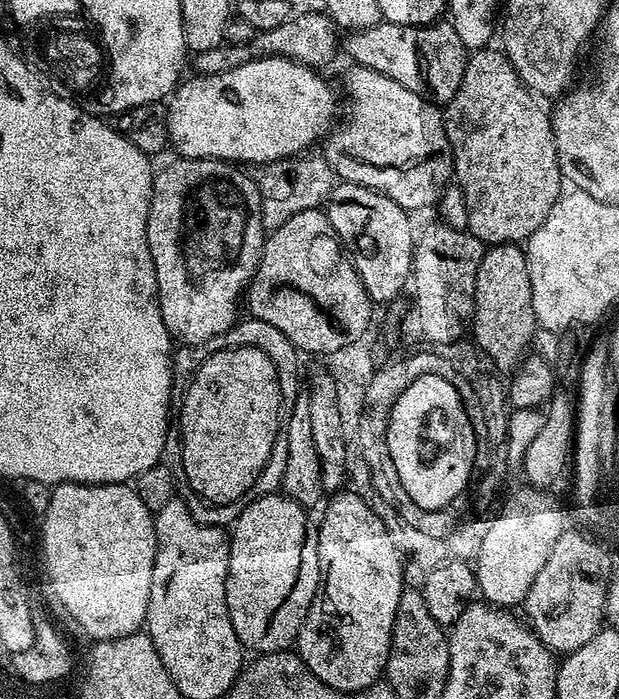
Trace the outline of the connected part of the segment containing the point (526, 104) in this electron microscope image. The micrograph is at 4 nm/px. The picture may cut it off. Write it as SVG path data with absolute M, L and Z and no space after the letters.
M492 46L481 48L469 55L468 65L464 68L462 82L458 86L454 98L447 104L444 112L444 129L448 135L448 144L452 147L454 180L455 183L460 183L460 192L464 195L464 216L468 219L466 228L473 236L477 236L481 242L488 246L527 241L528 237L534 235L538 230L538 226L542 226L542 222L546 222L550 210L556 205L557 200L562 195L562 187L560 188L562 177L560 167L558 166L558 154L552 138L549 115L532 101L534 99L533 93L522 83L516 69L512 66L511 59L505 53L503 56L502 53L495 52L494 48Z

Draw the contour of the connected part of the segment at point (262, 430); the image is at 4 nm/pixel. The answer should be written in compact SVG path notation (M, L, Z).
M227 348L221 352L215 352L210 358L206 358L206 362L202 362L202 366L197 372L192 373L187 381L188 389L184 392L184 401L180 404L180 425L178 431L180 434L180 457L184 463L183 479L188 479L188 484L201 496L204 500L209 500L212 504L228 504L231 500L236 500L239 496L247 497L252 487L256 484L256 479L264 472L264 467L268 464L268 459L272 456L272 451L277 451L278 441L282 436L282 416L280 420L280 408L282 409L282 401L280 398L280 383L278 382L278 374L274 362L270 362L270 358L266 358L266 354L262 354L262 350L257 348Z

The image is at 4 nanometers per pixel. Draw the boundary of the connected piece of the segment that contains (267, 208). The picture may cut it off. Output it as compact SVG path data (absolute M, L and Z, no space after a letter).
M301 154L287 156L283 160L271 160L259 169L258 187L260 189L260 205L265 229L271 230L282 226L286 218L294 218L302 210L319 208L332 193L338 177L332 167L324 161L323 155Z

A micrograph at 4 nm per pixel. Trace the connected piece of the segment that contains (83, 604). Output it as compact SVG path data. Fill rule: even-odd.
M65 482L52 488L50 506L42 513L40 524L40 552L44 555L44 572L48 575L48 584L56 595L58 603L64 607L64 612L89 636L89 641L117 640L126 638L130 634L141 631L145 627L148 618L148 599L150 598L150 582L154 574L154 562L156 561L156 522L154 513L148 509L146 502L138 498L135 487L127 483L122 484L74 484Z

